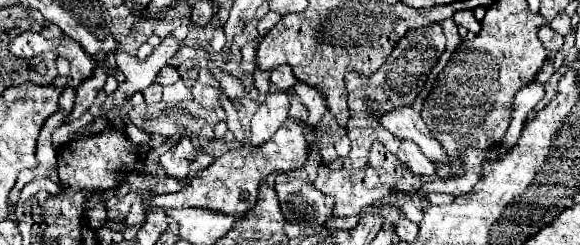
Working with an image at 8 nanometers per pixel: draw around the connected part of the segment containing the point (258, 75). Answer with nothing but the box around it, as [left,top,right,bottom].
[253,70,269,94]

